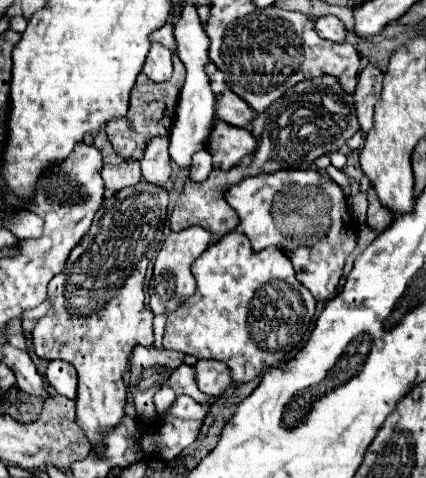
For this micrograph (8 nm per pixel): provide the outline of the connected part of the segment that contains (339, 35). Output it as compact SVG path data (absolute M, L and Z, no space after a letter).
M319 16L315 20L315 30L319 32L319 36L331 40L331 42L343 42L347 36L347 30L343 26L343 22L335 16Z

